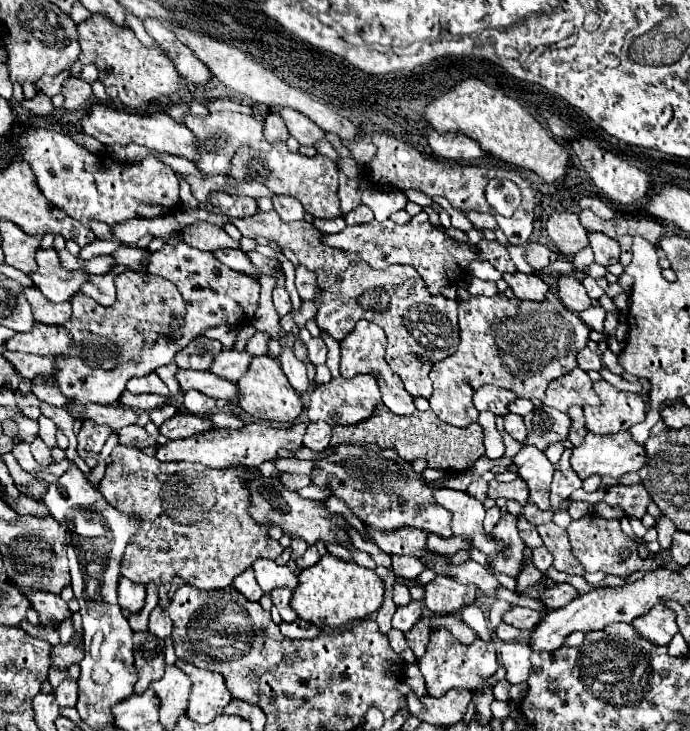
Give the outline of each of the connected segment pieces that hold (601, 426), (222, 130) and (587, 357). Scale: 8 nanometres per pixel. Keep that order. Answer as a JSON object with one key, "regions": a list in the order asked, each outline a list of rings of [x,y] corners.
{"regions":[[[[600,379],[594,383],[596,395],[600,395],[600,407],[584,407],[586,429],[594,435],[608,435],[626,431],[646,419],[646,403],[638,393],[616,391],[614,385]]],[[[218,111],[218,113],[210,113],[206,117],[186,113],[184,115],[184,125],[196,135],[196,145],[198,145],[200,159],[196,159],[194,165],[202,175],[226,175],[226,171],[230,171],[230,159],[234,157],[234,151],[238,147],[246,145],[246,147],[252,147],[252,149],[262,151],[262,153],[270,151],[270,147],[272,147],[262,135],[262,123],[256,121],[254,117],[242,115],[242,113]]],[[[584,347],[582,351],[578,351],[576,355],[576,361],[578,361],[578,367],[584,369],[584,371],[600,371],[602,367],[602,361],[600,361],[600,353],[594,353],[590,351],[588,347]]]]}

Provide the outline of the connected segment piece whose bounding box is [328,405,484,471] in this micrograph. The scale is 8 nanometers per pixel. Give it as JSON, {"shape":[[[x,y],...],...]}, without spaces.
{"shape":[[[386,405],[378,407],[366,423],[350,425],[350,427],[334,427],[330,449],[338,445],[358,445],[358,443],[378,443],[380,449],[392,449],[396,451],[404,461],[412,459],[424,459],[430,469],[442,469],[442,471],[466,471],[470,469],[482,455],[484,455],[484,433],[478,423],[473,423],[466,429],[450,427],[448,423],[442,423],[432,411],[416,411],[408,417],[400,417],[388,411]]]}

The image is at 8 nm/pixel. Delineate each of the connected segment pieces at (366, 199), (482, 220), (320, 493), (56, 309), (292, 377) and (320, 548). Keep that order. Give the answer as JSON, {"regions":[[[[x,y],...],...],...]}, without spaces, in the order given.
{"regions":[[[[366,189],[362,195],[362,203],[372,209],[376,221],[386,221],[392,213],[406,207],[408,199],[402,193],[394,191],[380,191],[380,189]]],[[[470,213],[470,215],[466,215],[472,223],[474,223],[474,227],[478,227],[480,231],[484,231],[484,229],[496,229],[498,227],[495,218],[489,213]]],[[[308,485],[308,487],[300,489],[298,493],[300,493],[300,497],[312,501],[322,501],[326,499],[326,497],[330,497],[328,487],[316,487],[316,485]]],[[[30,287],[30,289],[24,289],[24,297],[26,301],[30,303],[32,307],[32,313],[34,313],[34,319],[38,323],[44,323],[44,325],[64,325],[72,311],[70,311],[70,303],[50,303],[38,289]]],[[[282,349],[282,355],[280,355],[280,367],[282,367],[284,375],[288,377],[290,385],[296,389],[296,393],[298,393],[298,395],[304,395],[306,389],[308,389],[306,367],[304,367],[304,363],[294,355],[294,351]]],[[[318,539],[318,543],[310,545],[310,547],[306,549],[306,553],[296,559],[296,567],[298,567],[298,569],[308,569],[308,567],[312,567],[314,563],[318,563],[318,559],[322,557],[322,553],[326,553],[326,547],[324,547],[324,543]]]]}

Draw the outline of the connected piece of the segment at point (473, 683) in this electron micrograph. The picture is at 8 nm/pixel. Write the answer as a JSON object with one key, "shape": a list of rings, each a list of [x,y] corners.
{"shape":[[[438,627],[430,633],[430,643],[426,647],[426,653],[416,663],[418,663],[420,673],[426,679],[428,695],[444,695],[448,689],[454,689],[454,687],[474,691],[480,687],[484,679],[494,675],[494,671],[498,669],[498,659],[496,659],[492,641],[488,643],[476,637],[470,645],[464,645],[458,639],[454,639],[444,627]]]}

